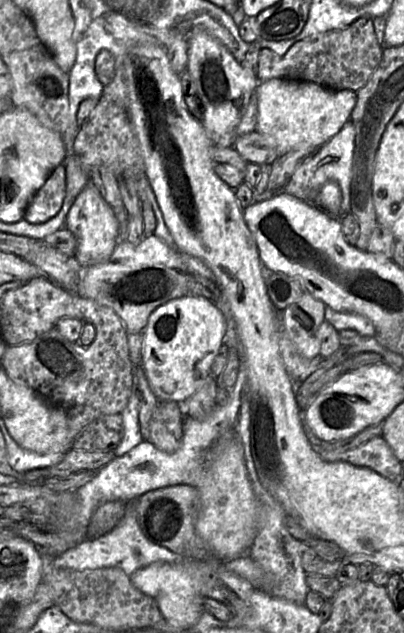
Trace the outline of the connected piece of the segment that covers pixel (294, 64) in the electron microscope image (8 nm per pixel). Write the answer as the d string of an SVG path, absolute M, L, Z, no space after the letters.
M362 16L344 29L297 42L283 56L269 49L260 49L257 78L259 82L275 78L313 82L330 90L357 92L378 67L385 47L377 38L372 19Z

